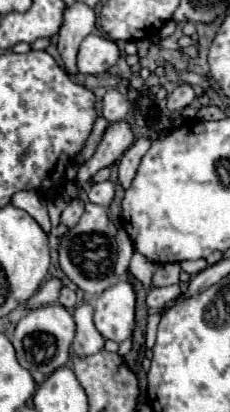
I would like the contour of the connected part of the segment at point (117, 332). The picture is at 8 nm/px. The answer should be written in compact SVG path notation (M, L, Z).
M117 281L95 299L95 327L105 339L117 343L131 337L135 329L135 289L131 281Z

